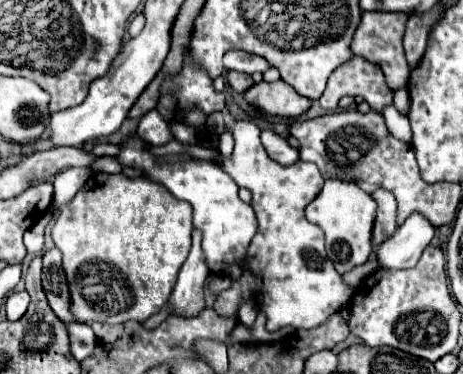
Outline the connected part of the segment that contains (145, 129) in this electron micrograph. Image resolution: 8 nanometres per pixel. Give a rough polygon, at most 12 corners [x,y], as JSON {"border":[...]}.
{"border":[[152,109],[136,131],[152,145],[174,139],[170,125]]}

